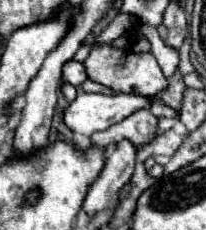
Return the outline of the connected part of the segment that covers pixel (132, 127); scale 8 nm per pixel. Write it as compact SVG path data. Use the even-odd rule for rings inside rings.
M140 109L123 120L123 123L113 125L105 131L93 133L91 145L107 147L111 141L119 143L119 137L131 137L135 145L145 145L155 137L155 117L149 109Z

